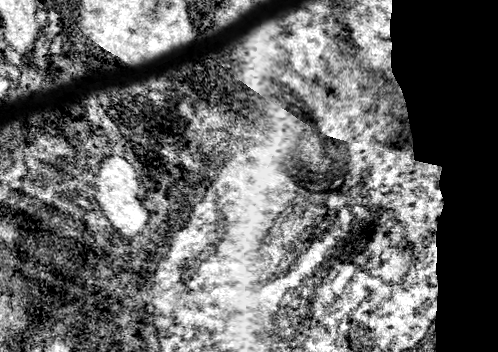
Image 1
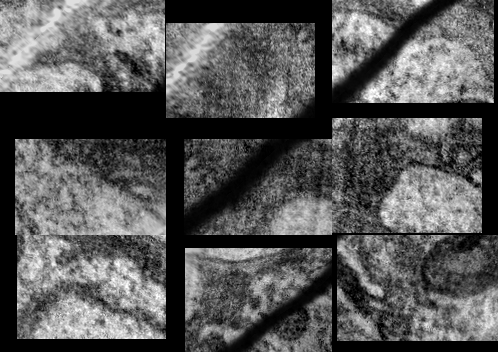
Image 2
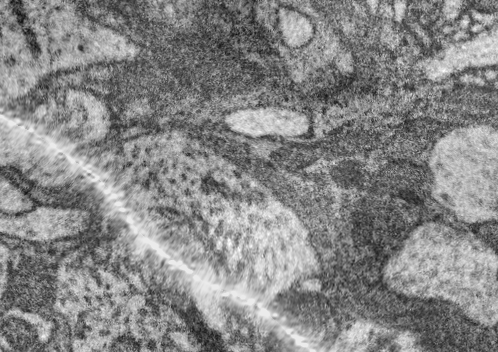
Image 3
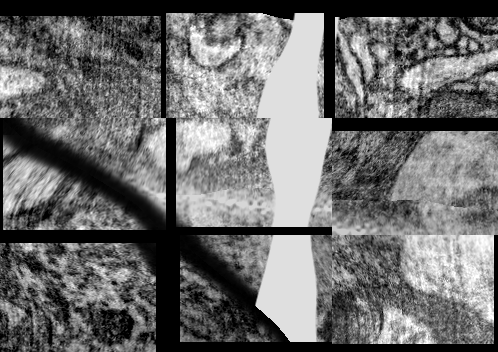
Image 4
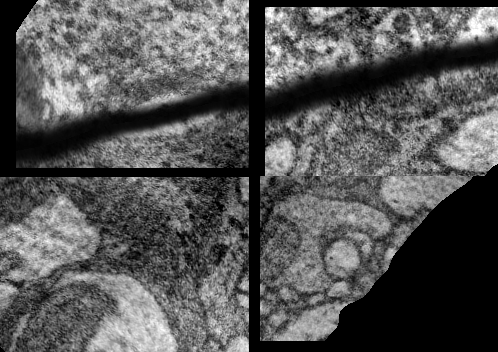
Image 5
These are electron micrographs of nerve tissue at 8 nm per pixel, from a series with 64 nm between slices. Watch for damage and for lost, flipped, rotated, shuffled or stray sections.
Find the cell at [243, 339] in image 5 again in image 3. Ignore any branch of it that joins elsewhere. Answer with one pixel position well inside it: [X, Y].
[487, 50]

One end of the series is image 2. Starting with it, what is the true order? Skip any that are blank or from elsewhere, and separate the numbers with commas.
2, 1, 3, 4, 5

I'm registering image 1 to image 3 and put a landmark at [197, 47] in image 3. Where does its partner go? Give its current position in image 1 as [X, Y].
[40, 287]

